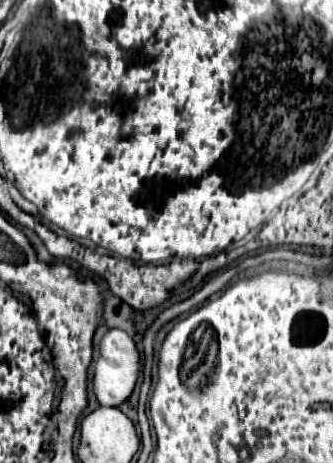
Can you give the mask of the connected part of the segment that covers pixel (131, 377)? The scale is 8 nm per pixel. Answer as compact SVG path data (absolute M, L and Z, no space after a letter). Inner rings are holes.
M110 330L100 344L100 358L96 362L96 374L94 374L94 392L102 406L120 406L124 404L138 380L140 374L140 352L134 344L134 340L124 330Z

